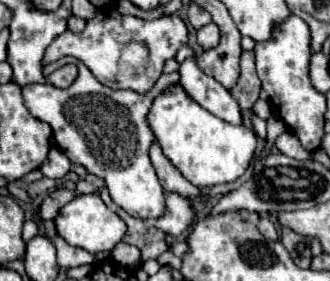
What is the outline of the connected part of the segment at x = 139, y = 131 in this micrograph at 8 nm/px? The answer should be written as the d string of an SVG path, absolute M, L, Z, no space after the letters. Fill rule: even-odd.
M63 57L55 63L49 63L43 67L43 73L49 75L57 67L63 67L67 63L77 65L79 73L71 87L59 89L53 85L25 85L23 87L23 101L29 113L51 125L53 139L57 147L69 157L71 163L83 165L91 175L97 175L105 181L111 199L125 209L131 217L139 219L159 219L163 215L165 207L165 195L161 189L161 183L155 175L155 169L149 161L149 147L153 143L153 131L147 123L147 111L155 99L155 95L163 93L167 87L179 83L179 73L161 75L151 91L137 93L131 89L111 89L107 85L101 85L91 71L79 63L75 57ZM73 97L97 97L97 103L103 103L103 111L65 111L65 105Z

